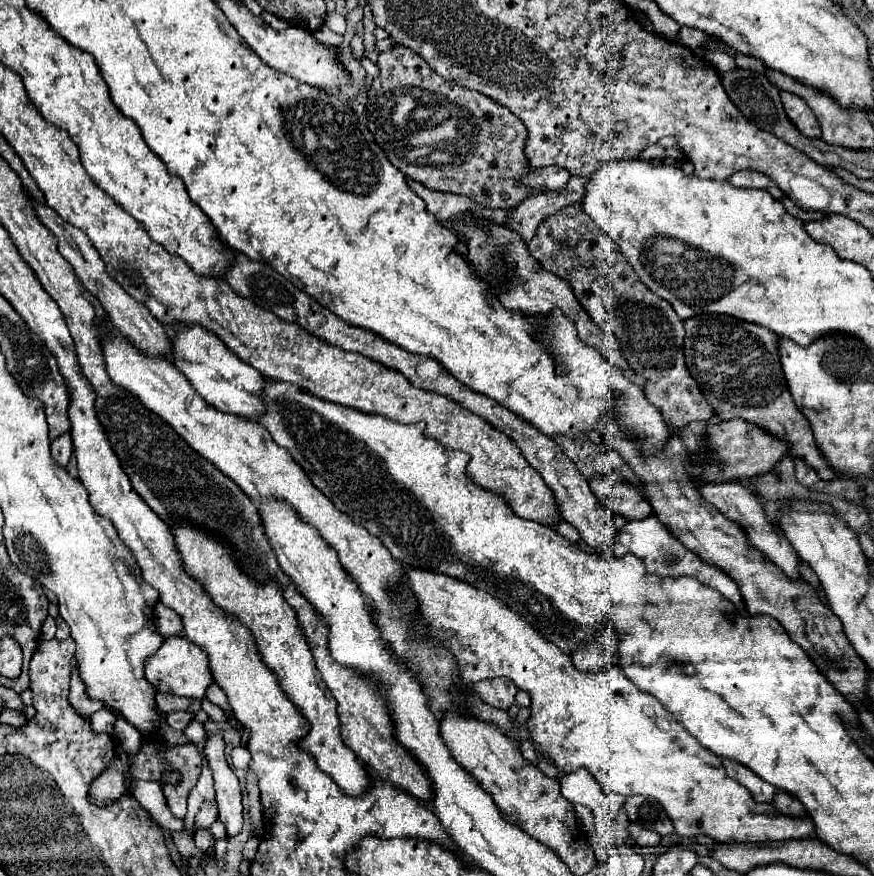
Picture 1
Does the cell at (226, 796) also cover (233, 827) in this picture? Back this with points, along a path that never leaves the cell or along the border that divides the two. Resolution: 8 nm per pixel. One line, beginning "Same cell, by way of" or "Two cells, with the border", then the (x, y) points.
Same cell, by way of (227, 812)

